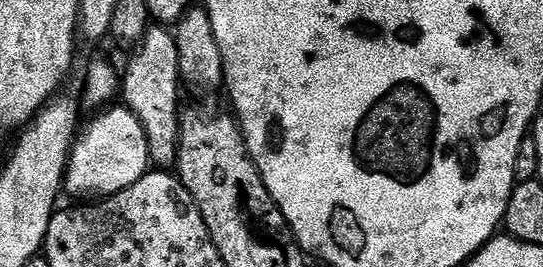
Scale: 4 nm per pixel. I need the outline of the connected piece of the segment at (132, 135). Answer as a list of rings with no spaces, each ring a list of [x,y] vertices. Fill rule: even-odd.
[[[126,105],[108,106],[100,110],[91,124],[82,128],[71,149],[65,176],[66,194],[76,195],[79,201],[98,201],[137,185],[152,166],[149,141],[141,121]]]

